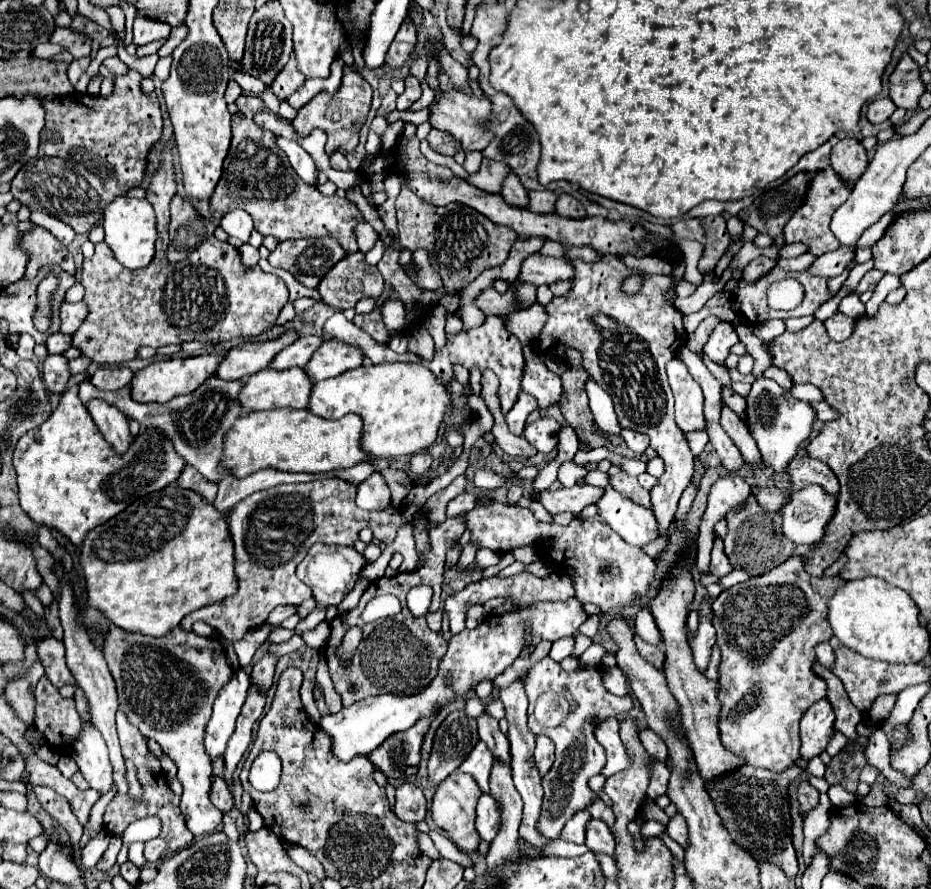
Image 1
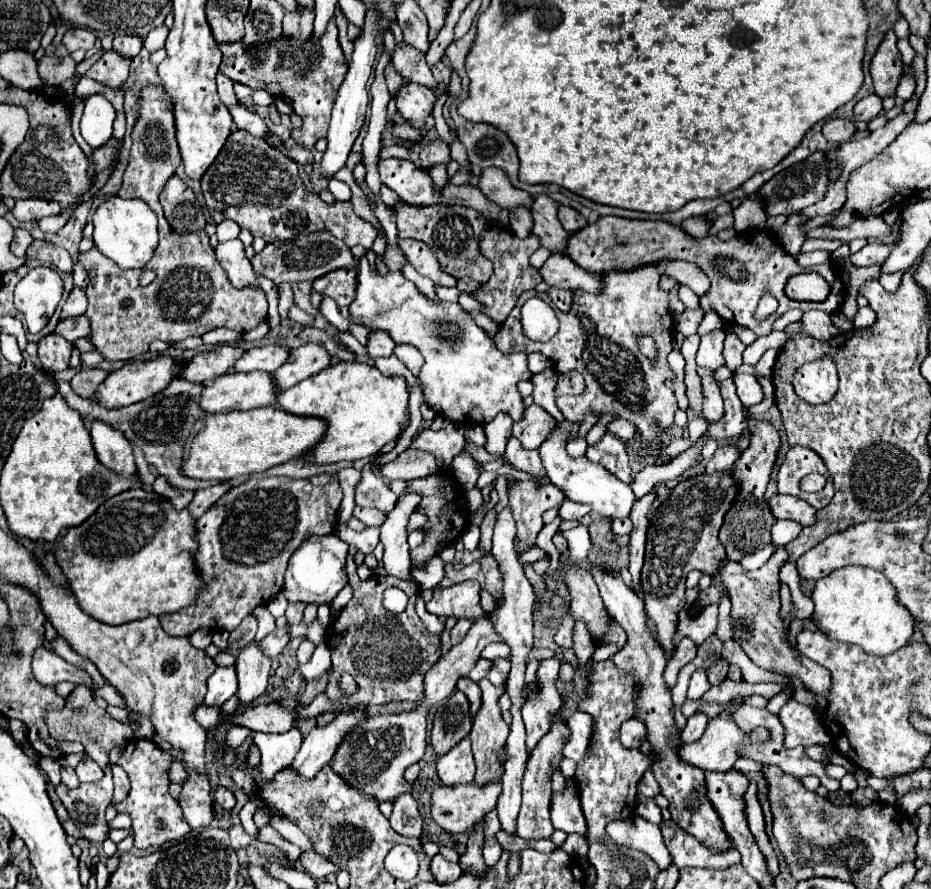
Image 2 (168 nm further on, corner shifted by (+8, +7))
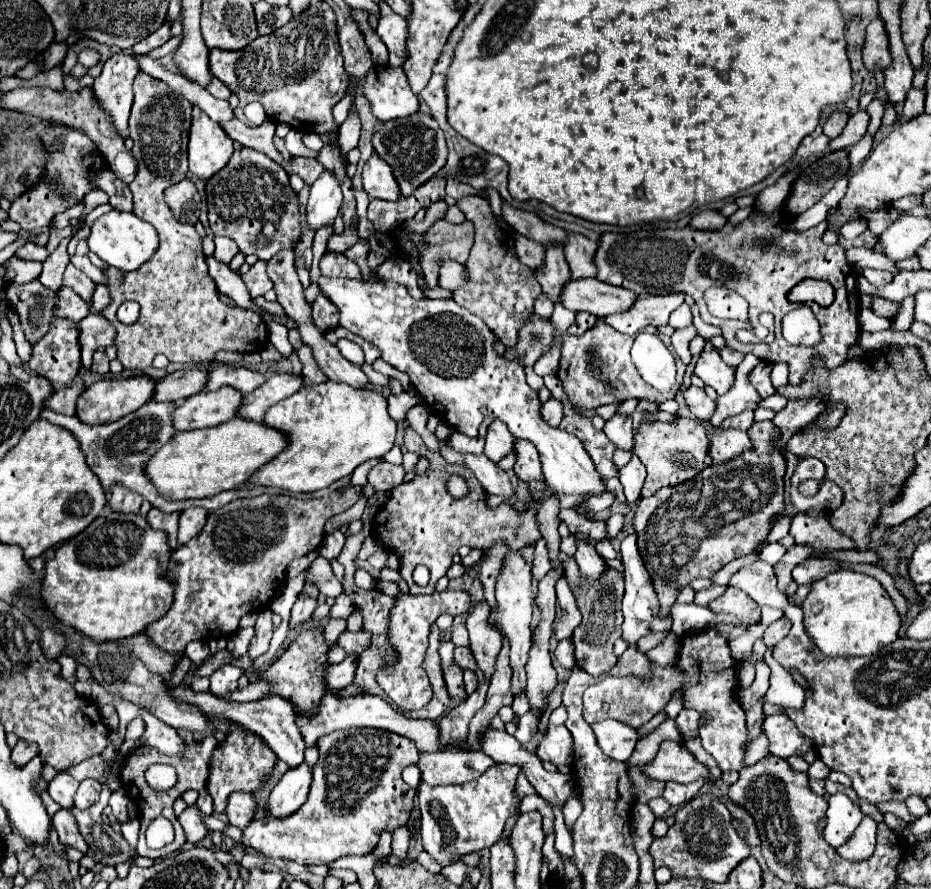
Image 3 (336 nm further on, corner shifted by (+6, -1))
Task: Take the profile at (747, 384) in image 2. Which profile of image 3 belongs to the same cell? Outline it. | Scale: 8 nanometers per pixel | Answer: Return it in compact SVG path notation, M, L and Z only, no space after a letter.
M776 392L774 396L770 396L770 398L764 398L764 400L760 402L760 408L772 408L774 412L778 412L778 410L782 410L782 408L786 406L786 402L788 402L788 400Z

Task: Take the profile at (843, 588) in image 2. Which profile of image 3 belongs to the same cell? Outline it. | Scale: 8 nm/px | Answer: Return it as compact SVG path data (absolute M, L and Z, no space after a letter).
M838 570L830 576L824 576L822 580L812 584L810 594L802 602L804 612L804 630L812 638L812 642L826 654L826 656L870 656L878 652L878 648L894 642L898 638L900 630L900 614L894 608L892 598L886 594L886 590L880 586L880 582L872 576L858 574L852 570Z

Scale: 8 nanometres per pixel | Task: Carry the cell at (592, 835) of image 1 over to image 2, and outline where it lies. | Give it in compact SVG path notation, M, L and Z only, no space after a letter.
M566 788L562 796L554 796L552 800L552 824L555 829L566 833L586 834L586 818L580 808L580 800Z

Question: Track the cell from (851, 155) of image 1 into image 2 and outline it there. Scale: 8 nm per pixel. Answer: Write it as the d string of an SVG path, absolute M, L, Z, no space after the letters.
M832 118L824 124L822 134L832 144L844 144L844 142L852 140L852 136L856 134L856 126L844 118Z

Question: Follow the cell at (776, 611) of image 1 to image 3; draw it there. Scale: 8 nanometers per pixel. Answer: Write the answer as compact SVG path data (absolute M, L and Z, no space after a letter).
M664 740L660 744L656 758L640 766L640 772L650 780L660 780L660 782L674 780L680 784L688 784L698 776L702 776L704 780L708 778L708 768L702 766L698 760L694 760L694 756L686 750L682 742L672 742L672 740Z

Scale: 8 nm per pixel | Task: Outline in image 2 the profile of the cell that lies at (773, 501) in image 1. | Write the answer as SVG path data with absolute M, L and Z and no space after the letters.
M774 494L768 500L768 506L770 506L770 510L774 512L776 518L792 518L792 520L804 524L804 526L814 524L816 510L802 498L788 496L788 494Z

